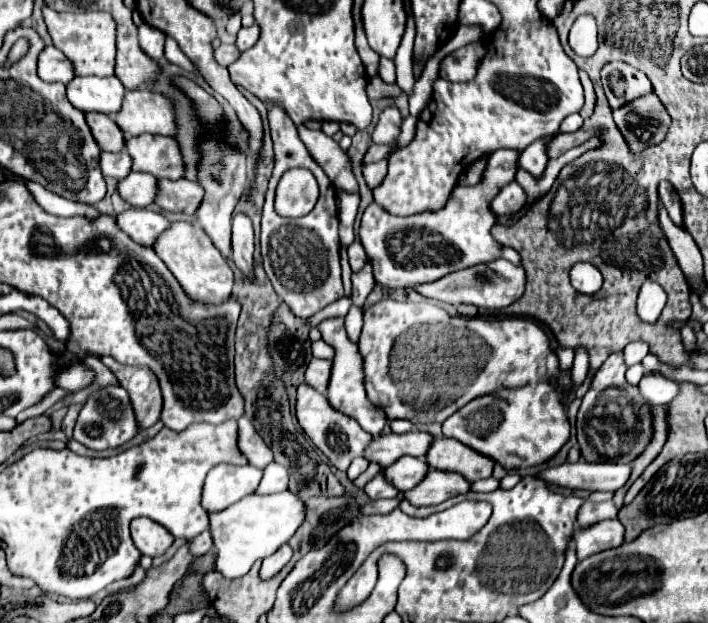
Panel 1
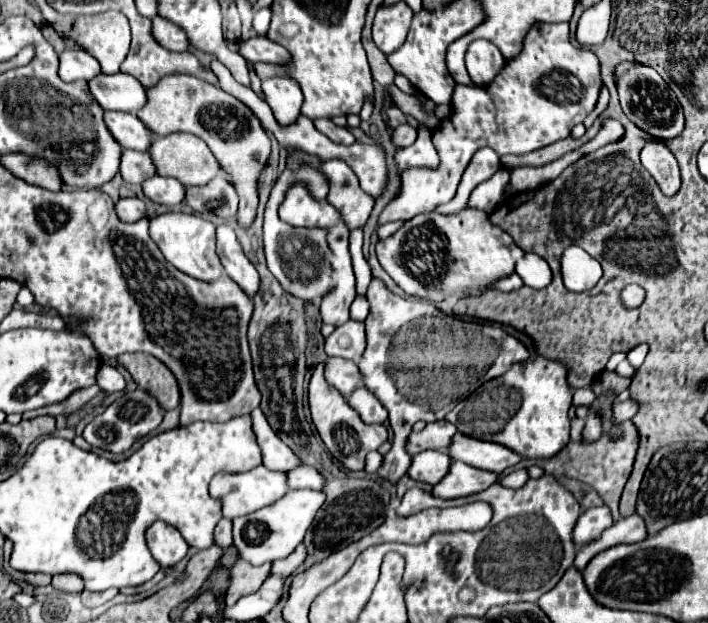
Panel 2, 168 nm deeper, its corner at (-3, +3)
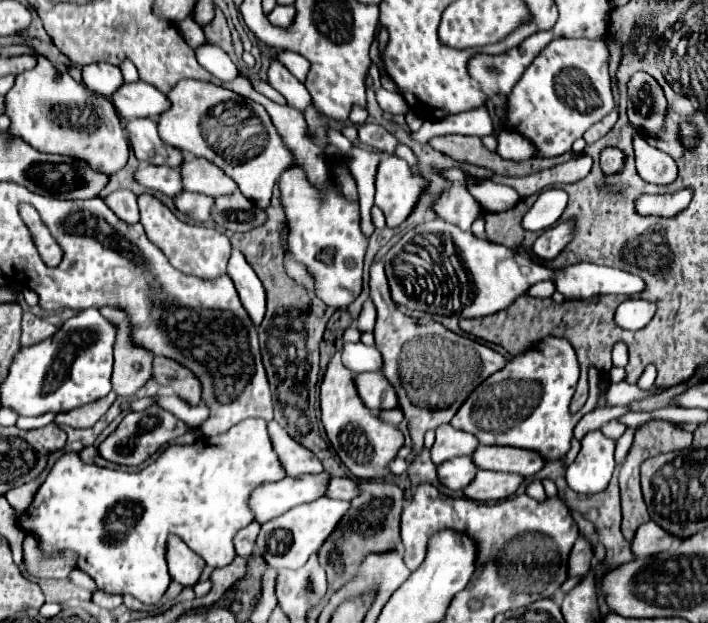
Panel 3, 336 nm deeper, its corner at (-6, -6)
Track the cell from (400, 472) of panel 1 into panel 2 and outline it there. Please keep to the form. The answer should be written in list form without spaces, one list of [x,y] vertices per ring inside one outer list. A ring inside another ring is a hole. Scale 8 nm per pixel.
[[[423,451],[413,455],[413,463],[409,467],[409,475],[417,481],[425,481],[437,485],[449,471],[451,457],[445,451]]]

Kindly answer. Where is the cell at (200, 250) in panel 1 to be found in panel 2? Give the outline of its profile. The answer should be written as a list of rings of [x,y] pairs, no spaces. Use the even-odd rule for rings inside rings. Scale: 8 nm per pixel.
[[[161,213],[149,219],[149,235],[159,245],[163,257],[185,275],[201,281],[215,281],[225,275],[215,253],[215,225],[211,221],[187,213]]]

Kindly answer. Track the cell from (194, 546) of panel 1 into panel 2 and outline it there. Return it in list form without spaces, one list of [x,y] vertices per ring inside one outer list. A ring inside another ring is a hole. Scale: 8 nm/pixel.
[[[221,519],[219,525],[215,527],[215,541],[219,547],[231,547],[233,545],[233,521],[231,519]]]

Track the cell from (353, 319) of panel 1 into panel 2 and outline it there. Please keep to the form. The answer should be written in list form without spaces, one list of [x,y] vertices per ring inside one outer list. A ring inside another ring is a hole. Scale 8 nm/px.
[[[359,321],[343,323],[327,337],[325,351],[329,357],[357,361],[365,351],[365,325]]]

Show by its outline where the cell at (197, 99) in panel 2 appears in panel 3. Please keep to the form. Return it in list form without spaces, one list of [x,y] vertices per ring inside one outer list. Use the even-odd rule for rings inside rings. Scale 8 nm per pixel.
[[[180,80],[170,90],[168,100],[170,100],[170,110],[166,110],[158,116],[160,138],[174,148],[192,152],[194,156],[208,158],[218,168],[222,168],[230,178],[234,178],[234,182],[238,184],[238,190],[242,194],[246,194],[246,198],[250,198],[250,202],[254,202],[254,206],[262,206],[262,210],[268,208],[274,182],[282,174],[282,170],[290,166],[292,154],[282,144],[266,110],[260,108],[256,102],[250,102],[222,86],[214,86],[214,84],[200,82],[200,80]]]

